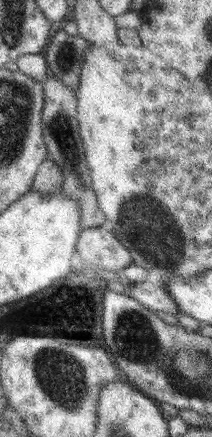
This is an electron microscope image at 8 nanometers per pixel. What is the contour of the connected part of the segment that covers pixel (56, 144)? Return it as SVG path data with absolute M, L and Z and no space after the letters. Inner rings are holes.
M50 74L43 82L46 93L46 106L43 112L43 135L47 141L49 157L62 169L64 175L64 195L75 198L82 209L82 229L102 227L107 217L99 206L99 198L95 192L94 181L87 162L87 149L81 135L76 90L63 82L61 78Z

